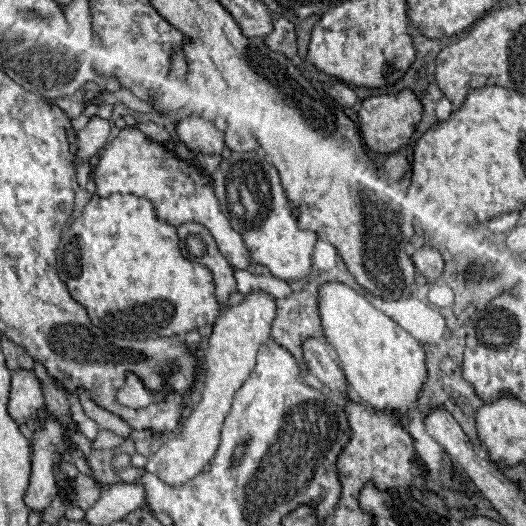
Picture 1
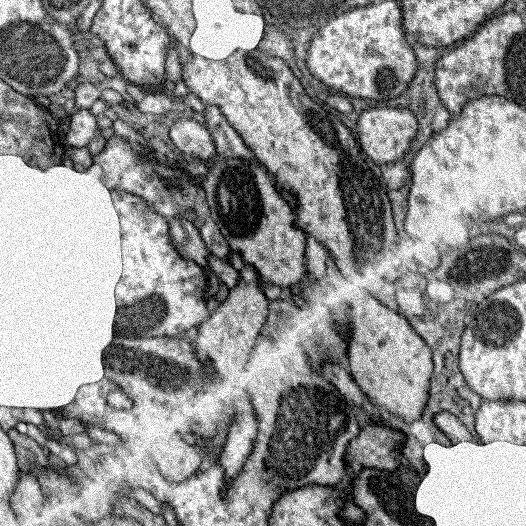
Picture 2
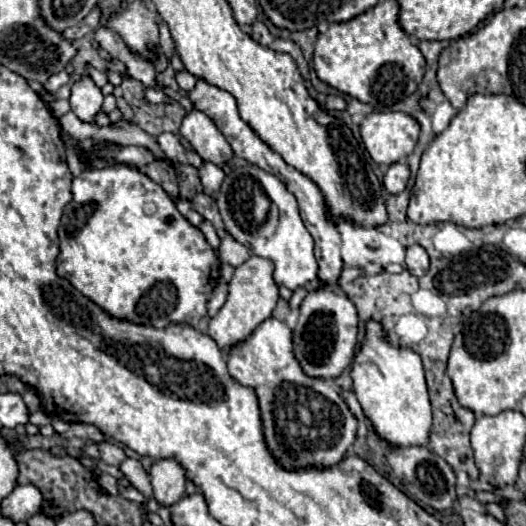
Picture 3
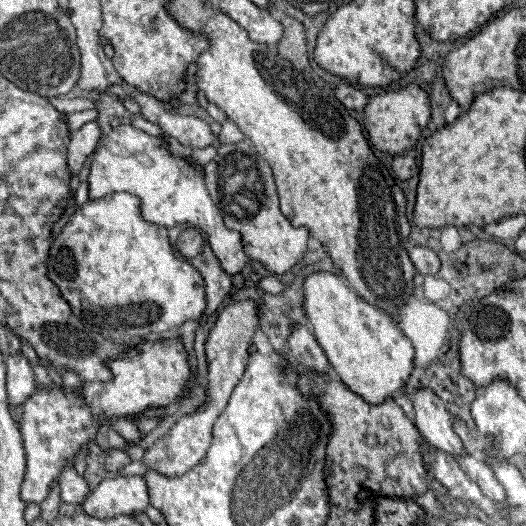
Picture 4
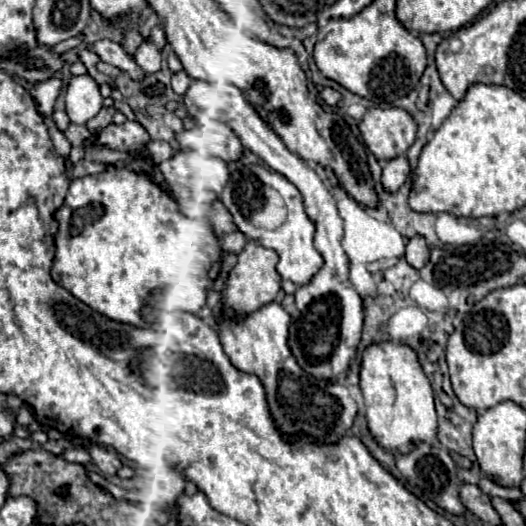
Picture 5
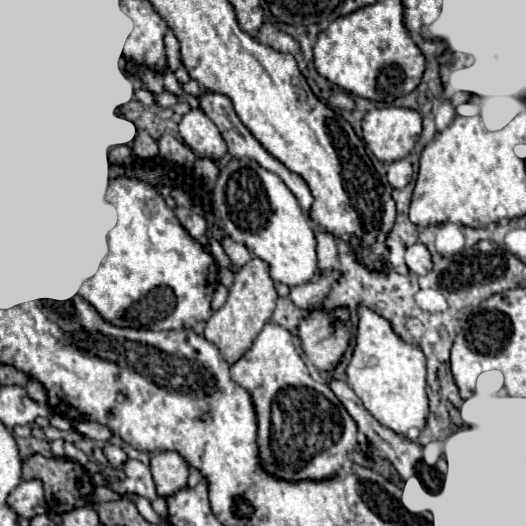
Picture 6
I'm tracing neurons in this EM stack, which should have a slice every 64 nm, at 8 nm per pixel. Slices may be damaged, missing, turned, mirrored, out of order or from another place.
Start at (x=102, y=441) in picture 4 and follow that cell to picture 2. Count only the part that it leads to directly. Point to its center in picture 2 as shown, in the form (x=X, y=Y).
(x=84, y=441)

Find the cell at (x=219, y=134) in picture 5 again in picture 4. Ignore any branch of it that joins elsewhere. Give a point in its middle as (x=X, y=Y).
(x=189, y=131)

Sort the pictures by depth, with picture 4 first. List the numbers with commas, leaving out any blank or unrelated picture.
4, 1, 2, 6, 3, 5

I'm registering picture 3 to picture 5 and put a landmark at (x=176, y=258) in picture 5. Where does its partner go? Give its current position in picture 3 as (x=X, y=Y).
(x=174, y=248)

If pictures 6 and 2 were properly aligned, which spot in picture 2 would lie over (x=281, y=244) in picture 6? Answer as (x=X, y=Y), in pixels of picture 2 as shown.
(x=275, y=249)

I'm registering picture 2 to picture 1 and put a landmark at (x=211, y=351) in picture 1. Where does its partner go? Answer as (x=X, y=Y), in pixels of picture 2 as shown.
(x=199, y=353)

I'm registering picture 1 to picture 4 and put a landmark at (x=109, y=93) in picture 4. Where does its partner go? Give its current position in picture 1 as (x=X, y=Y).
(x=115, y=96)

